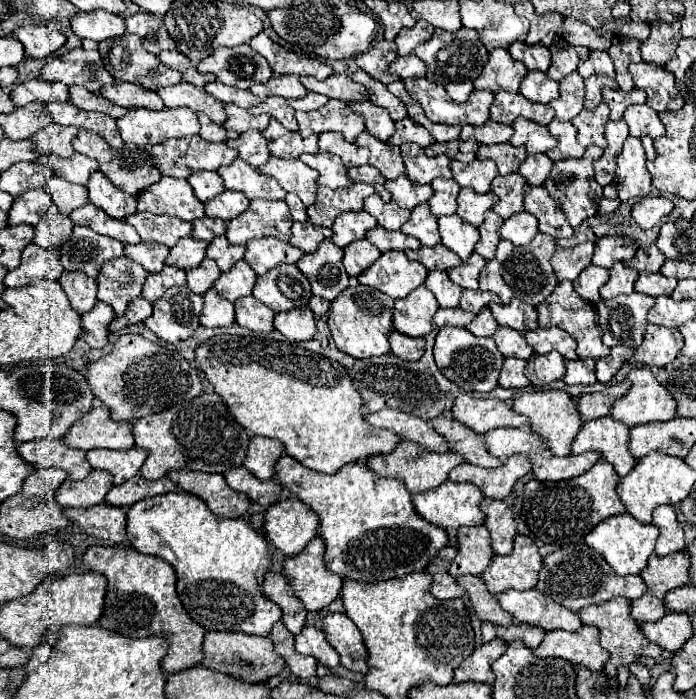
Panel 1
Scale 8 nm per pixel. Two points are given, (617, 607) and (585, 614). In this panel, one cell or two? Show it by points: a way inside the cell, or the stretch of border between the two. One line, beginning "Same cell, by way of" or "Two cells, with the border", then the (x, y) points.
Same cell, by way of (602, 616)

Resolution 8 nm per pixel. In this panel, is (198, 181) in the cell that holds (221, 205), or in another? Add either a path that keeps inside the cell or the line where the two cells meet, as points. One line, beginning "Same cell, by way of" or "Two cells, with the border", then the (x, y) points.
Two cells, with the border (204, 203), (209, 202), (212, 198), (215, 198), (216, 196), (222, 194), (222, 192), (225, 192), (225, 189)

